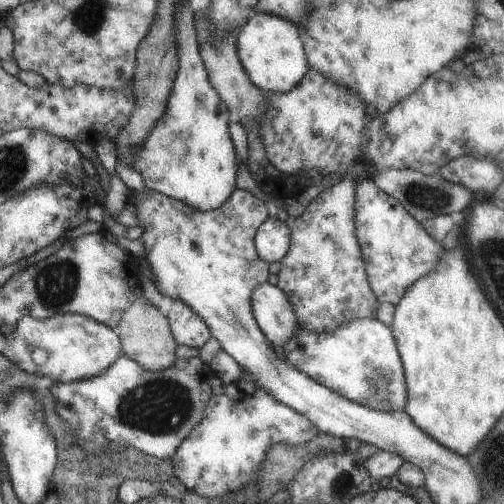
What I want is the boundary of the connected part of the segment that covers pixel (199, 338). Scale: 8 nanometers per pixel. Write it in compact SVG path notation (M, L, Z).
M175 300L168 312L170 330L177 344L200 348L211 337L210 329L187 304Z

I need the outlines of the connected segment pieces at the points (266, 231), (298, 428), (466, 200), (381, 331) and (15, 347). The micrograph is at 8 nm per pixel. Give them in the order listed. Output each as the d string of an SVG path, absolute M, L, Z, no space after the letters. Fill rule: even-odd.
M268 217L255 234L258 256L267 263L282 260L291 245L291 228L276 217Z
M255 392L253 395L244 394L241 400L232 400L226 395L212 395L209 400L207 409L202 414L203 419L192 429L192 432L180 443L176 454L171 458L174 467L174 476L187 488L188 491L194 491L201 497L216 498L225 497L228 493L237 493L242 490L246 485L252 483L259 474L259 468L269 448L273 444L284 443L289 445L303 444L312 440L316 435L320 434L318 428L312 424L302 414L297 413L294 409L286 406L283 402L280 402L277 398L274 398L270 393Z
M410 169L381 170L375 177L375 185L389 197L395 198L420 223L441 214L462 212L476 200L475 193L465 186L447 181L439 174L425 175Z
M376 318L353 319L323 333L302 328L282 352L292 367L348 400L379 411L402 411L405 407L402 359L389 326Z
M56 313L44 320L26 315L16 323L15 332L12 335L4 335L4 338L6 347L1 352L2 355L25 373L49 376L54 382L70 382L98 376L121 357L121 340L114 329L86 315Z

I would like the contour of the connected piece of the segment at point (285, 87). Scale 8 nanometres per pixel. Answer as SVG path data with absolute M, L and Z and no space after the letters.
M256 12L239 30L236 48L250 82L266 93L292 90L309 69L301 27L276 15Z

